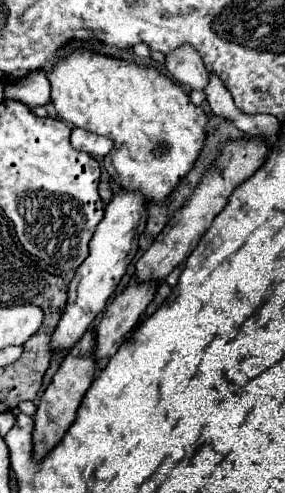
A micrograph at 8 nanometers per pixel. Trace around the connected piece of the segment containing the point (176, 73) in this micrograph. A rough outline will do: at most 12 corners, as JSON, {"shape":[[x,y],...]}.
{"shape":[[182,44],[166,54],[168,74],[202,90],[208,72],[198,50]]}

